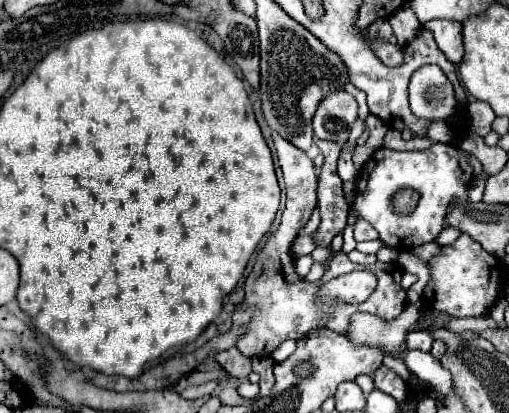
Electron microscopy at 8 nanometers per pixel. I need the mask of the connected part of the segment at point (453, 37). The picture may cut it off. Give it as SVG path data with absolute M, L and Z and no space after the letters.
M431 20L423 24L425 30L433 32L437 46L445 52L445 56L459 64L463 58L463 36L461 36L461 22L455 20Z

